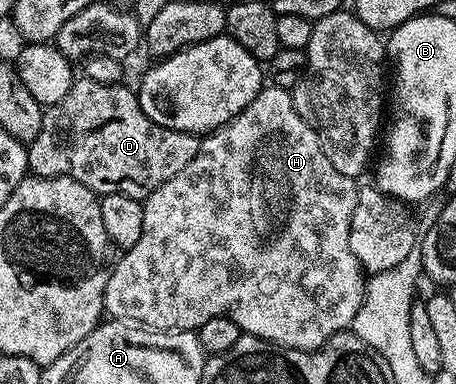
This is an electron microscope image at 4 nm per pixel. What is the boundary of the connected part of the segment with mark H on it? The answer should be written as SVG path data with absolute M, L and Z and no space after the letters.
M265 85L259 90L257 97L253 97L253 101L245 105L241 114L233 117L224 127L210 132L200 142L197 157L193 157L193 161L189 161L189 165L185 165L181 173L169 177L169 181L165 181L153 194L142 200L145 225L141 225L141 237L137 245L126 248L120 254L123 256L117 261L114 260L111 276L105 285L104 312L112 320L126 321L152 331L198 332L199 327L209 321L209 317L227 315L244 335L255 335L258 339L275 343L279 347L317 351L336 333L350 328L363 300L365 272L353 249L349 247L349 229L353 221L353 209L357 205L358 192L359 187L352 176L342 175L337 173L337 169L333 169L329 157L325 157L317 133L305 122L301 113L297 113L290 90Z

